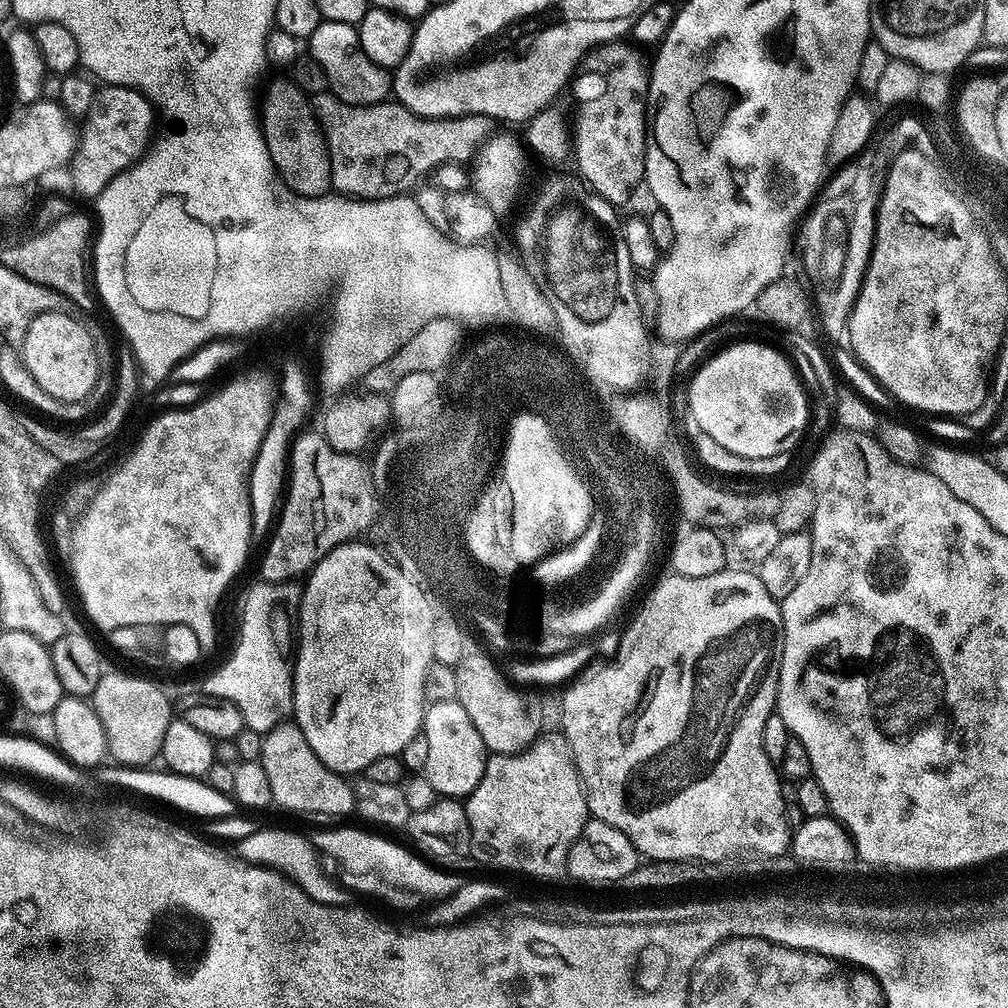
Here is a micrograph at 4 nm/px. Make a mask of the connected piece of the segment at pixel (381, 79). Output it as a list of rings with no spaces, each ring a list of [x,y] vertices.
[[[321,19],[314,34],[307,37],[306,48],[307,51],[308,48],[312,51],[317,66],[324,71],[324,76],[332,87],[329,88],[331,95],[337,96],[342,102],[370,106],[385,103],[389,99],[392,91],[392,77],[389,69],[375,64],[366,56],[359,44],[357,29],[353,25]]]

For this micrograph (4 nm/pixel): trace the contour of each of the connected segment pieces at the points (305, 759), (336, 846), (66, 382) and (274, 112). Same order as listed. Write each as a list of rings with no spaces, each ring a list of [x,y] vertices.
[[[295,722],[279,724],[263,733],[259,762],[270,781],[275,807],[288,812],[313,812],[316,816],[344,816],[356,807],[353,785],[317,758]]]
[[[328,828],[318,831],[310,838],[317,851],[332,858],[332,862],[338,866],[344,864],[350,870],[368,870],[368,868],[386,868],[394,874],[396,880],[400,880],[406,887],[412,886],[418,894],[432,892],[442,899],[447,898],[462,886],[463,877],[454,872],[444,872],[424,862],[415,851],[408,849],[380,836],[358,830],[356,828]]]
[[[41,312],[38,318],[34,318],[34,322],[30,322],[30,330],[26,330],[26,338],[22,345],[22,359],[30,370],[34,382],[38,382],[38,386],[42,386],[46,394],[54,394],[54,398],[66,402],[87,398],[90,394],[88,388],[93,390],[100,372],[92,356],[92,344],[88,344],[88,335],[80,332],[80,327],[76,324],[72,324],[72,314],[67,312]]]
[[[292,80],[274,81],[264,96],[264,105],[259,105],[258,115],[266,150],[270,150],[270,158],[284,185],[297,196],[329,195],[333,187],[328,141],[313,105],[304,97],[303,90]]]

